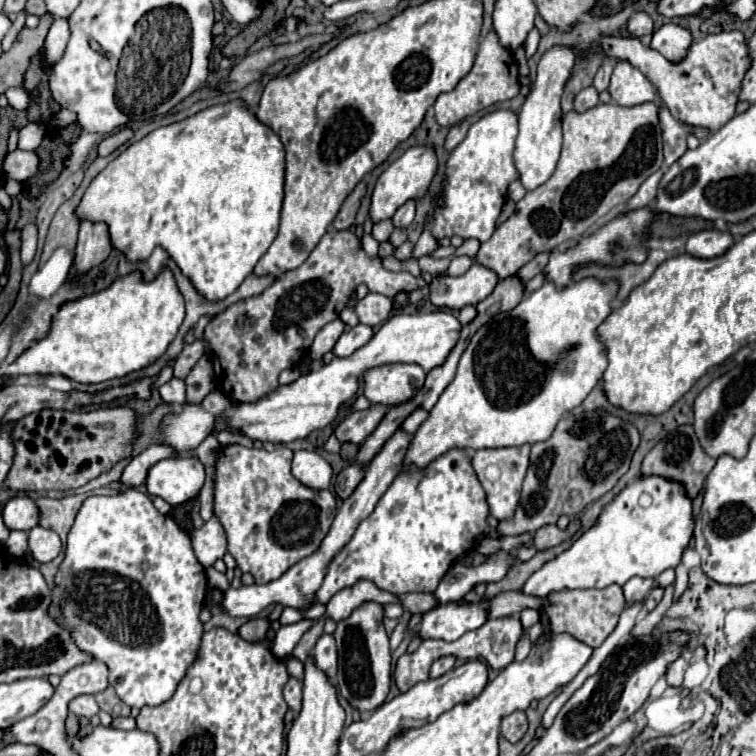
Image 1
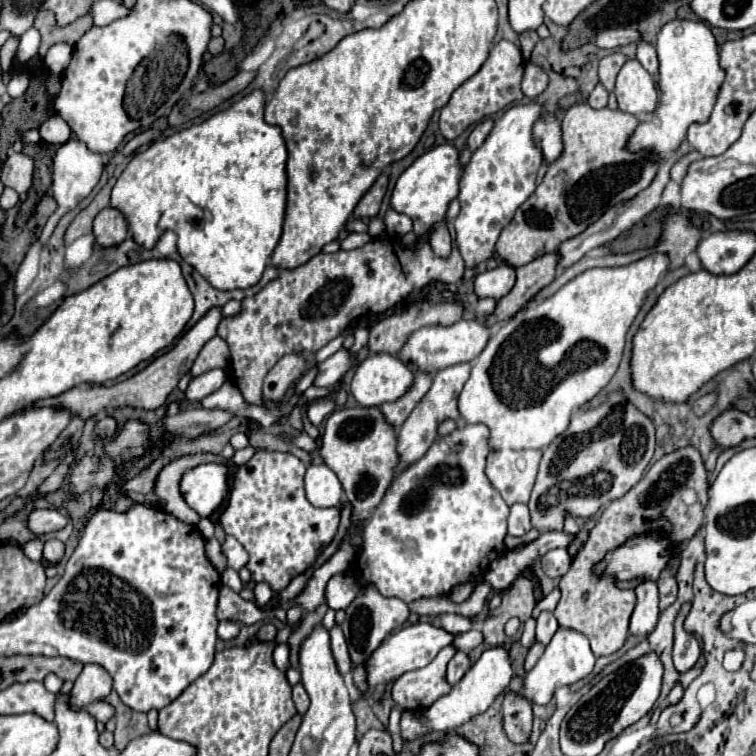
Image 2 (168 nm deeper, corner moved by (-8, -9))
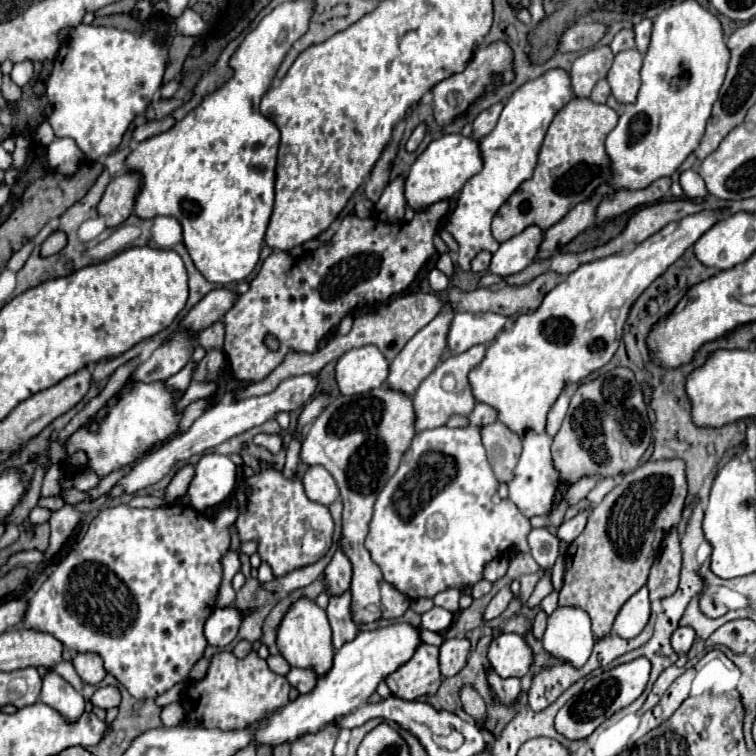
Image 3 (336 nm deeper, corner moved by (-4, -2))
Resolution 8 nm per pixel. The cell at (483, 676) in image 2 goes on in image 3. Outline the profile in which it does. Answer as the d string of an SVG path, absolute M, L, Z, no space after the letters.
M500 634L490 642L488 664L502 678L522 678L532 664L532 650L520 634Z

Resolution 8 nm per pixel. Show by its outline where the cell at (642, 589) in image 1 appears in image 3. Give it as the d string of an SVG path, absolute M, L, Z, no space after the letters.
M642 586L618 612L612 634L618 634L620 638L634 638L646 628L648 620L650 620L648 588Z

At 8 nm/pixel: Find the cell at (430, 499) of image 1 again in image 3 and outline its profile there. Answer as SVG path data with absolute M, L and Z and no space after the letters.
M476 404L476 408L472 410L472 414L468 416L468 426L464 428L448 428L448 426L440 426L440 428L432 428L432 430L424 430L424 432L418 432L410 444L410 448L404 452L402 456L402 462L396 470L396 474L388 480L388 484L382 488L376 504L374 504L374 516L372 516L372 522L370 522L370 532L366 536L366 548L372 556L372 560L382 568L382 574L384 574L384 580L390 582L394 588L398 588L402 594L406 594L410 600L416 600L416 598L434 598L438 592L446 590L446 588L468 588L468 586L474 586L478 580L482 580L482 568L486 562L490 562L492 558L498 558L504 550L508 550L510 546L516 546L520 552L528 552L528 542L526 542L526 536L530 532L530 522L526 516L520 514L520 510L516 510L516 506L510 502L510 500L500 500L498 496L498 480L494 478L492 474L492 468L490 464L486 464L486 450L484 450L484 444L482 444L482 436L480 436L480 430L486 426L486 424L492 424L496 422L496 412L490 408L490 406L484 406L484 404Z

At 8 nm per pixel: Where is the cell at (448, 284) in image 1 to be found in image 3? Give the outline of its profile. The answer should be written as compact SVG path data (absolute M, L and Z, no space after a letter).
M530 226L522 234L502 242L498 252L492 254L492 262L488 270L500 278L508 278L512 274L522 272L526 266L532 264L538 246L542 242L542 236L544 234L538 226Z

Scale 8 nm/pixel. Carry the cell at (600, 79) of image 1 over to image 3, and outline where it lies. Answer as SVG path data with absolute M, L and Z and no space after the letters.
M620 30L620 32L614 36L610 48L612 48L614 54L618 54L618 52L622 52L622 50L628 50L628 48L634 48L634 32L632 32L632 30Z

